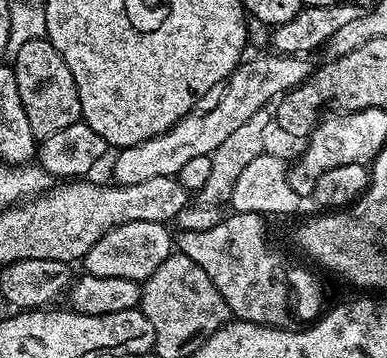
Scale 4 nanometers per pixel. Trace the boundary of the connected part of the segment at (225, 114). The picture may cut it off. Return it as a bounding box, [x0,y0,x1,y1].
[111,51,313,185]

